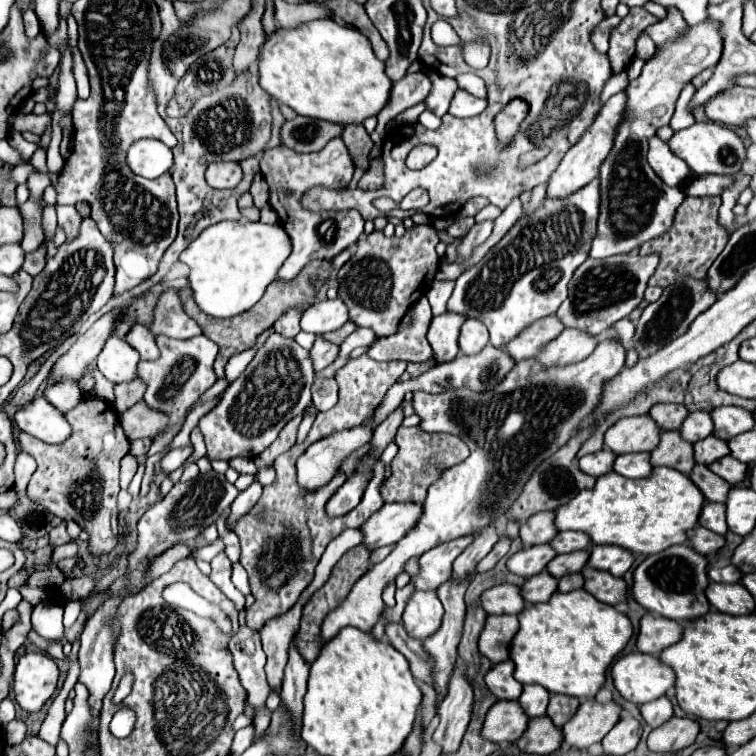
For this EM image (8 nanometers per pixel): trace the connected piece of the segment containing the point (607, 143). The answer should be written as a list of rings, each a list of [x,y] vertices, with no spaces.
[[[620,92],[602,106],[598,118],[588,128],[588,132],[576,142],[576,146],[572,146],[566,152],[560,166],[552,172],[552,176],[548,178],[548,186],[546,186],[546,198],[568,198],[570,194],[584,188],[588,182],[592,182],[598,176],[600,164],[606,160],[606,156],[610,154],[610,150],[614,146],[614,136],[624,118],[624,112],[626,112],[626,92]]]

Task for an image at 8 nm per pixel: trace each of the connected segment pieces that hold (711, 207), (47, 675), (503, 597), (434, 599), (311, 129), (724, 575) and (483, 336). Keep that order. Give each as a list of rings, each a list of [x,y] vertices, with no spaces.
[[[688,196],[676,210],[674,222],[668,232],[664,232],[658,238],[652,238],[640,246],[640,254],[658,254],[660,262],[656,272],[650,278],[648,286],[670,286],[680,282],[684,276],[690,278],[704,278],[712,262],[718,258],[718,254],[724,250],[728,242],[728,232],[720,228],[718,224],[718,208],[720,208],[720,196],[712,198],[692,198]]]
[[[26,652],[18,658],[14,674],[16,704],[24,712],[38,712],[54,694],[58,684],[58,666],[44,652]]]
[[[500,584],[482,594],[482,604],[488,614],[520,614],[526,606],[520,588],[514,584]]]
[[[416,590],[406,604],[406,610],[402,614],[402,624],[408,636],[416,640],[426,640],[440,628],[442,616],[444,616],[444,608],[436,592]]]
[[[300,118],[286,120],[280,132],[280,140],[284,146],[296,152],[318,152],[324,144],[332,138],[340,136],[342,128],[332,126],[328,122],[316,122],[314,118]]]
[[[732,564],[724,566],[724,568],[712,568],[708,574],[714,582],[728,582],[728,584],[736,584],[742,578],[742,572]]]
[[[468,318],[460,330],[460,350],[462,354],[478,354],[488,344],[488,328],[474,318]]]

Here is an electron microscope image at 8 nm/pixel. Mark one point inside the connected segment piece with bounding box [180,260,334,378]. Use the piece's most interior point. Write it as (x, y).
(237, 334)

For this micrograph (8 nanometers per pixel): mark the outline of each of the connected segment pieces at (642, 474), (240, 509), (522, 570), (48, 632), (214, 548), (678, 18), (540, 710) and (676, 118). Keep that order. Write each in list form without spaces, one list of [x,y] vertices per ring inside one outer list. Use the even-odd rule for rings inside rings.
[[[638,452],[638,454],[622,454],[614,462],[614,472],[626,476],[626,478],[646,478],[652,474],[650,454]]]
[[[258,482],[250,484],[244,492],[238,494],[238,498],[234,500],[234,504],[232,504],[232,508],[230,508],[230,516],[228,516],[228,520],[226,520],[228,530],[230,530],[230,526],[232,526],[234,522],[238,522],[244,514],[248,514],[248,512],[254,508],[254,504],[258,502],[260,494],[262,494],[262,484],[258,484]]]
[[[538,544],[532,548],[524,548],[508,560],[508,570],[518,576],[530,578],[534,574],[540,574],[554,556],[556,556],[556,550],[552,550],[550,544]]]
[[[44,600],[32,610],[32,628],[50,640],[60,640],[64,636],[64,626],[62,626],[62,606]]]
[[[218,537],[213,543],[199,547],[195,550],[198,558],[203,561],[211,562],[211,560],[224,551],[225,545],[220,537]]]
[[[672,8],[670,14],[668,14],[664,20],[648,26],[648,28],[644,30],[644,34],[650,36],[656,46],[662,46],[664,42],[676,38],[682,30],[686,30],[686,26],[688,26],[688,24],[684,22],[682,14],[680,14],[676,8]]]
[[[528,684],[528,686],[524,686],[524,692],[518,698],[520,706],[524,708],[524,712],[530,718],[544,716],[546,708],[548,708],[548,700],[550,700],[550,692],[546,688],[542,688],[540,684]]]
[[[688,82],[688,86],[684,86],[684,90],[682,90],[682,92],[680,92],[680,96],[678,96],[676,112],[674,112],[672,122],[670,122],[670,128],[672,128],[674,132],[684,130],[684,128],[688,128],[688,126],[692,126],[692,124],[694,124],[694,116],[692,116],[692,114],[688,114],[688,102],[690,102],[690,98],[692,98],[694,90],[696,90],[696,88],[694,88],[694,84],[692,84],[692,82]]]

